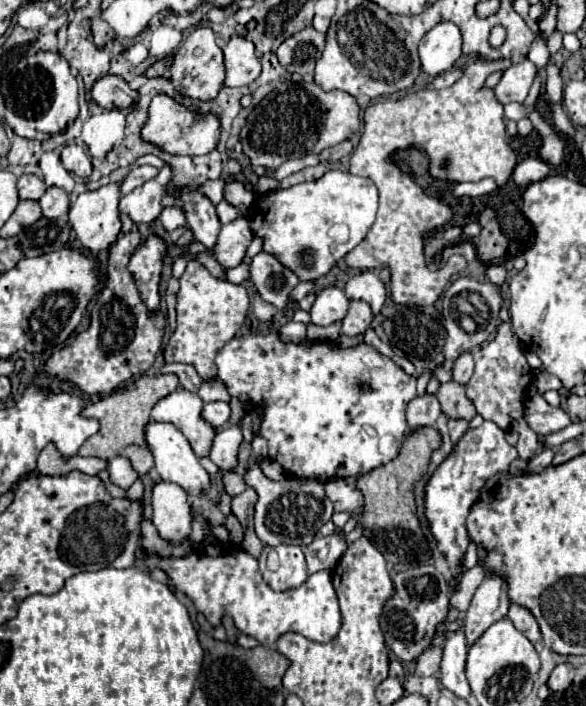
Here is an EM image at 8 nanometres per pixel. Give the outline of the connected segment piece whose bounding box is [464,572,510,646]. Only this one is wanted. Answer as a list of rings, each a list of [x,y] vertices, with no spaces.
[[[486,572],[486,578],[478,586],[470,608],[464,614],[464,630],[468,646],[472,646],[494,622],[506,618],[510,608],[506,582],[500,576]]]

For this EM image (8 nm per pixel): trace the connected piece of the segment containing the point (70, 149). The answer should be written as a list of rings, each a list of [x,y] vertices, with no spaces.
[[[80,140],[80,146],[78,144],[64,146],[64,150],[62,150],[62,164],[64,164],[64,168],[70,174],[80,176],[80,178],[86,178],[86,176],[92,174],[92,160],[90,160],[82,140]]]

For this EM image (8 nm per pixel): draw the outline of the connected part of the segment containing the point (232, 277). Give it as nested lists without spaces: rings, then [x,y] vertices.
[[[240,264],[232,270],[226,270],[226,280],[230,280],[232,284],[240,284],[240,282],[248,280],[248,276],[250,276],[250,266],[248,264]]]

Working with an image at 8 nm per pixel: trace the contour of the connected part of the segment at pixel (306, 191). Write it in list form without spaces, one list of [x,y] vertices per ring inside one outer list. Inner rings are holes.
[[[330,170],[320,180],[260,194],[248,212],[252,230],[264,240],[264,252],[280,258],[298,278],[316,280],[324,276],[340,258],[360,244],[374,224],[378,210],[378,190],[370,178],[344,170]]]

